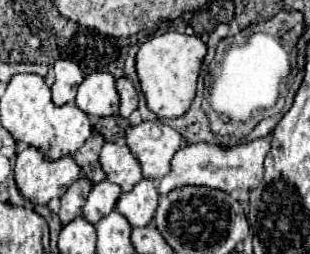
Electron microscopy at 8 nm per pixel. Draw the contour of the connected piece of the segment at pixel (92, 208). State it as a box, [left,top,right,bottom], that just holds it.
[82,181,122,223]

